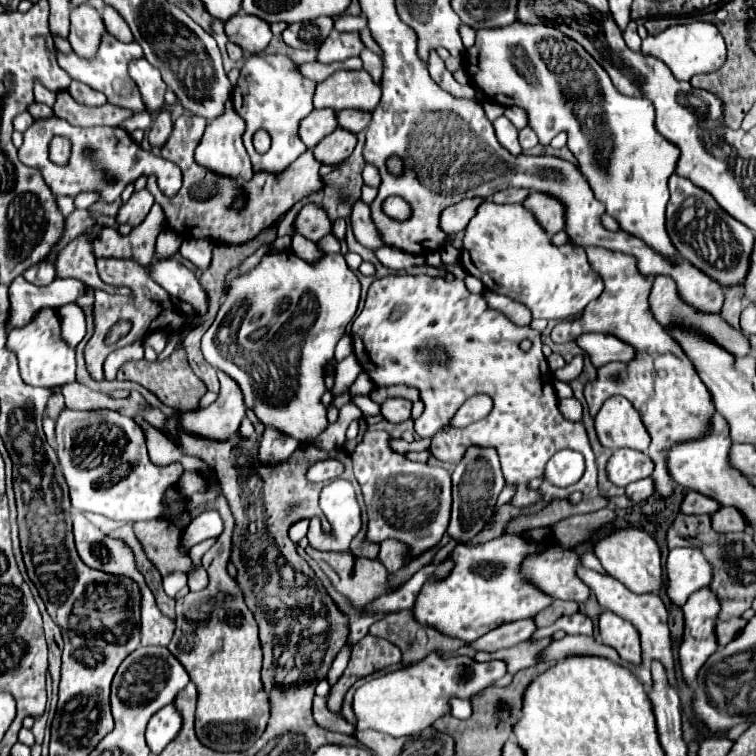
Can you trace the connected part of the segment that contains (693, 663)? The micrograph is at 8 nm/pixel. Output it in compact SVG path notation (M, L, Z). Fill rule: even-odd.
M705 586L705 588L697 590L695 594L691 594L689 600L683 606L683 614L685 614L685 636L683 636L683 644L679 648L679 658L681 658L681 670L683 670L683 676L685 676L685 682L695 680L697 672L701 670L701 666L719 648L717 634L715 634L715 622L717 622L719 610L721 610L721 602L719 602L717 594L709 586Z

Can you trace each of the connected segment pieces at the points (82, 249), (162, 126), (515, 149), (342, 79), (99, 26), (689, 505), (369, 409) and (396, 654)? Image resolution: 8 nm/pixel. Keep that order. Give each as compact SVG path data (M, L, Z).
M93 226L85 234L71 240L65 248L61 248L53 258L55 276L57 278L79 278L81 282L87 282L89 286L97 290L105 290L109 294L131 295L132 291L126 286L109 286L105 284L95 266L95 254L93 254L93 238L97 236L99 226Z
M167 110L159 112L157 120L153 122L153 126L151 126L151 130L149 130L149 142L151 142L153 146L165 144L165 140L167 140L169 134L171 134L171 128L173 128L173 126L171 126L169 112L167 112Z
M499 116L495 122L495 134L497 134L497 140L511 152L511 154L521 154L521 146L517 142L517 128L505 118L505 116Z
M339 70L325 82L317 84L313 104L315 108L357 108L375 110L381 98L381 86L373 82L367 70Z
M87 2L75 6L70 14L69 42L73 46L73 52L91 58L95 50L99 48L99 38L103 34L105 26L101 20L101 14L89 6Z
M687 492L683 504L681 504L681 512L683 514L713 514L721 508L721 504L705 494L699 492Z
M357 394L357 396L352 399L361 410L363 410L363 414L365 416L377 416L379 412L381 412L381 406L379 404L375 404L369 395Z
M367 634L363 640L359 640L359 644L353 646L353 654L349 660L349 666L345 668L343 676L337 680L337 684L331 688L329 696L327 696L327 708L333 714L341 716L341 706L343 706L343 698L347 694L347 690L359 680L365 678L381 668L393 666L401 660L401 650L377 636Z

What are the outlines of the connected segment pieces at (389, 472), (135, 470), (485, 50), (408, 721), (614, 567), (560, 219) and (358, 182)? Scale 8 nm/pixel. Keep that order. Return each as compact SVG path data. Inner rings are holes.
M369 430L351 458L369 514L365 540L381 544L387 538L395 538L403 542L407 546L405 564L435 548L451 518L451 474L441 466L413 462L405 454L395 452L385 430Z
M65 408L55 420L55 436L57 456L69 484L73 508L81 512L95 512L119 522L167 518L165 496L173 490L177 492L177 484L183 474L181 464L171 464L165 468L155 466L149 460L143 430L133 418L121 416L113 410L103 410L103 416L99 418L99 412L95 410L79 412ZM123 462L129 462L131 472L119 478L117 484L103 488L99 480Z
M513 22L503 28L477 30L477 44L465 54L465 70L471 76L471 84L481 88L489 100L501 106L525 108L529 126L535 130L543 146L547 146L555 134L567 132L569 150L577 158L579 170L591 184L595 198L605 204L607 214L617 218L623 230L643 238L643 242L647 242L653 250L659 250L665 258L677 254L675 246L671 246L671 240L667 238L665 206L669 200L667 180L675 172L679 148L655 130L655 110L651 102L621 94L613 86L609 74L581 44L547 24Z
M429 654L427 658L387 672L379 678L365 682L353 698L353 710L357 714L357 730L379 730L391 736L419 734L435 720L451 712L451 698L471 700L475 694L493 686L507 674L503 660L475 662L471 656L447 656Z
M627 528L619 530L611 536L603 536L593 542L595 554L601 560L603 568L623 582L635 594L657 594L663 588L663 564L661 564L661 548L659 544L643 530Z
M533 192L523 204L527 204L527 210L531 210L539 218L539 224L549 234L565 228L565 206L555 196L549 196L545 192Z
M363 132L359 134L359 144L357 144L357 148L355 148L355 154L351 154L351 158L347 158L345 162L341 162L341 164L337 164L337 168L333 168L325 178L323 178L323 182L325 186L319 190L319 192L310 194L297 202L288 212L283 216L282 222L279 223L277 227L277 235L294 235L294 219L299 212L299 210L308 202L315 202L316 204L323 207L331 222L333 223L337 218L342 217L343 215L347 215L345 218L347 221L347 232L349 230L352 231L351 223L350 223L350 213L354 203L361 198L361 186L363 186L364 181L361 178L361 170L363 170L363 166L365 166L365 160L363 160L363 156L361 156L361 148L363 148Z

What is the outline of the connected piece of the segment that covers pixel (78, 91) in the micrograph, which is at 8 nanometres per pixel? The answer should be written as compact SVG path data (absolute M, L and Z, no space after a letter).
M71 82L69 94L73 96L75 102L79 102L83 106L101 106L101 104L107 102L105 94L99 94L97 90L91 90L89 86L83 86L81 82Z

